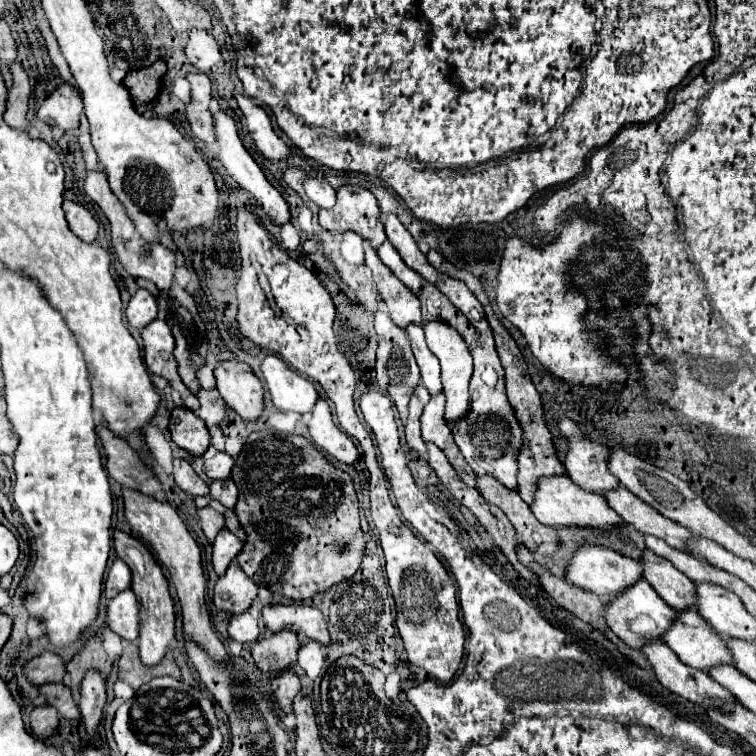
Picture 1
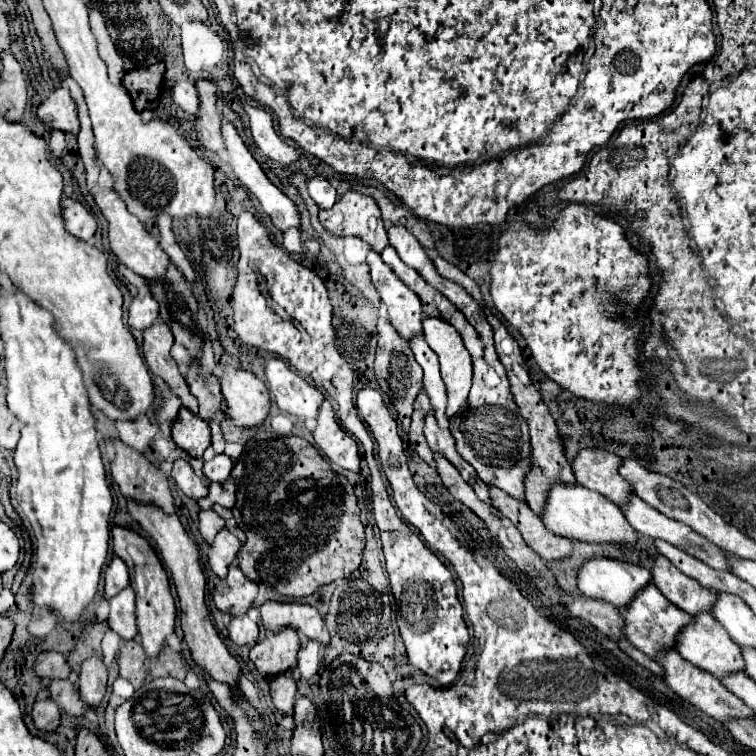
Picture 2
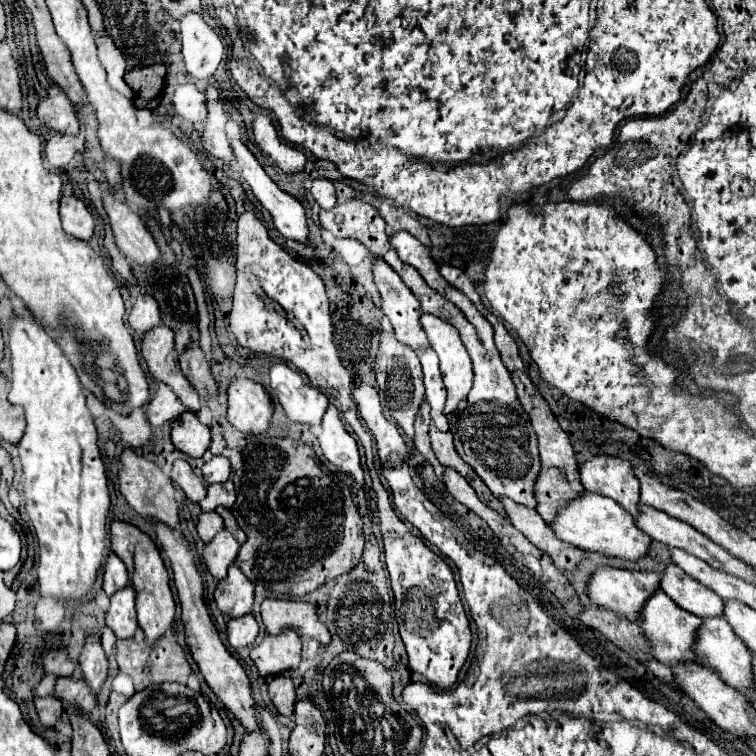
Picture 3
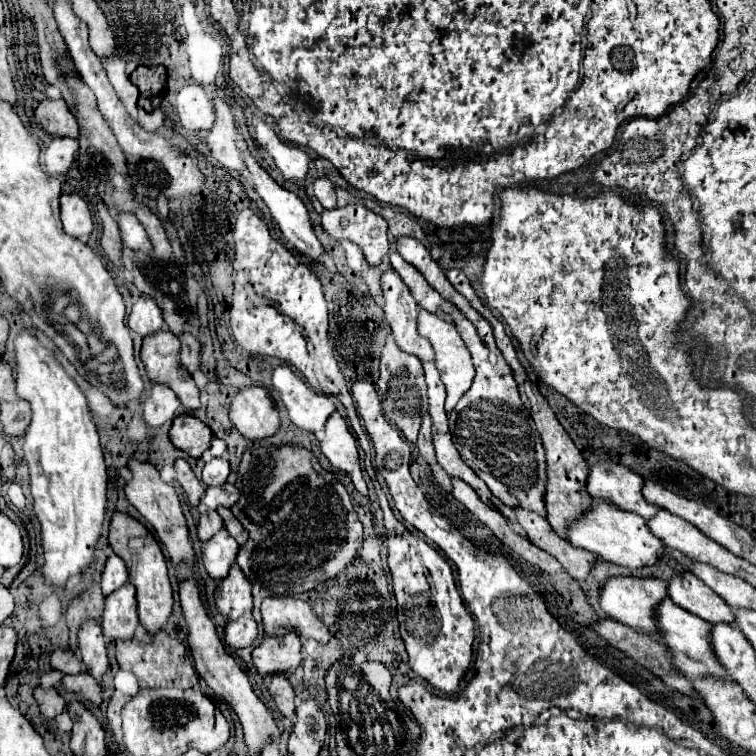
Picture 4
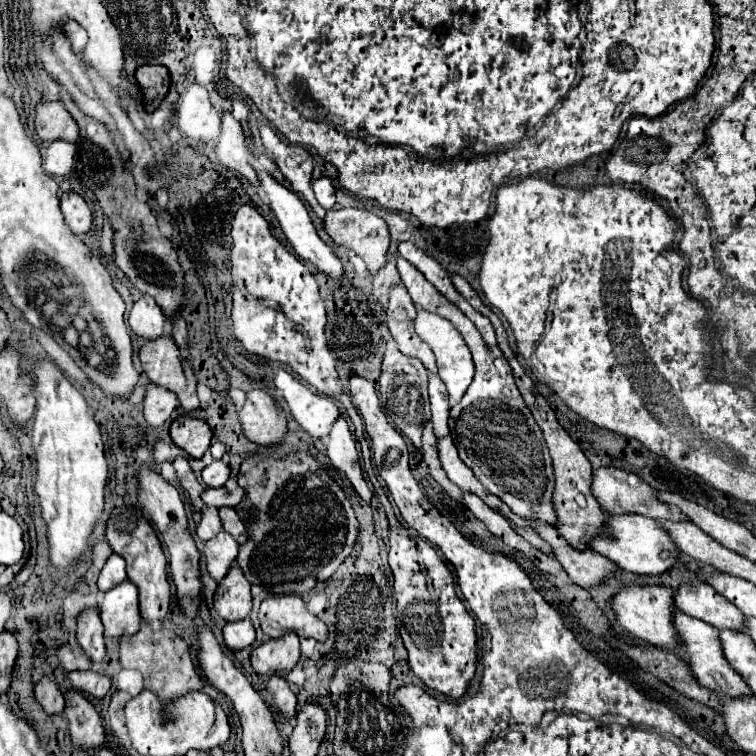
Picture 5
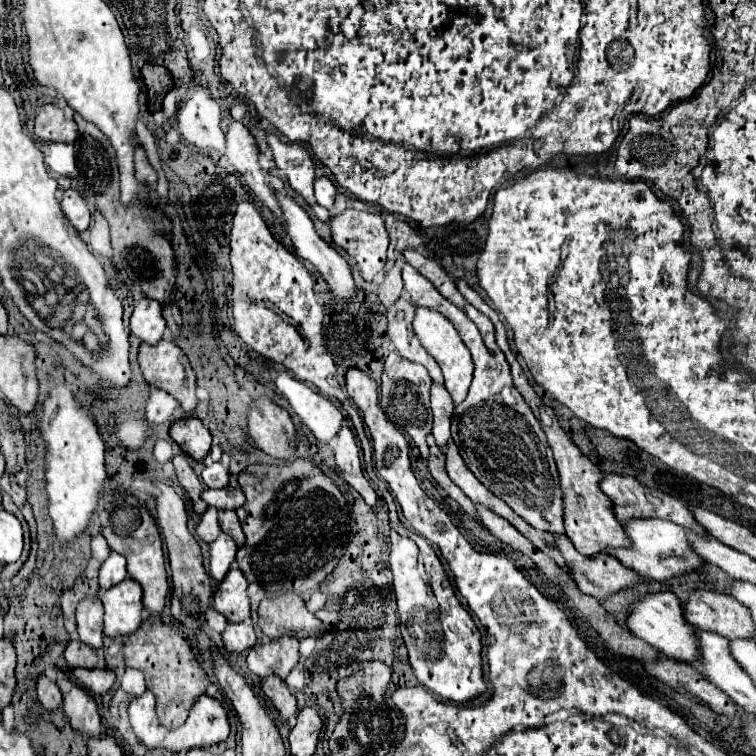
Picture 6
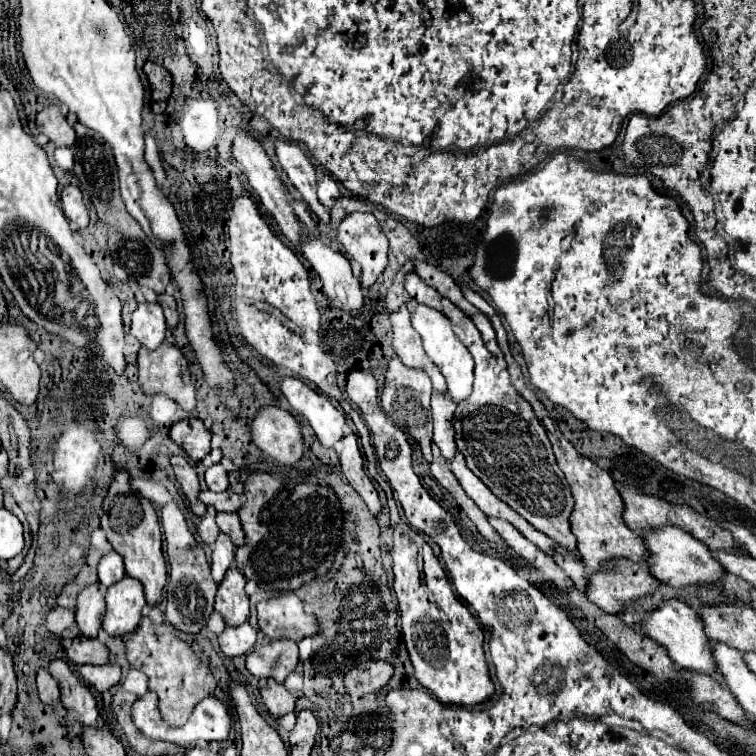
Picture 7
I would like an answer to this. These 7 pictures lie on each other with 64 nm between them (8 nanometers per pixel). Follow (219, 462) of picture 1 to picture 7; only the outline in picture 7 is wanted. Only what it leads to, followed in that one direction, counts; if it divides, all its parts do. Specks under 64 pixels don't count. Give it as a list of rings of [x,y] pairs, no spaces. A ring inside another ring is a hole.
[[[214,464],[206,470],[206,484],[208,484],[208,490],[212,492],[224,492],[228,490],[228,472],[224,470],[222,464]]]

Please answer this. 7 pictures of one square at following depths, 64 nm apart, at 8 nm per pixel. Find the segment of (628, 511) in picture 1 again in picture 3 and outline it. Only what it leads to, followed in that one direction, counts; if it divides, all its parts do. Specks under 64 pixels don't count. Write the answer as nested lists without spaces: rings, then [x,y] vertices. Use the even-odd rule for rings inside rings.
[[[642,506],[642,510],[644,510],[644,512],[636,516],[636,524],[638,524],[652,540],[662,542],[662,544],[672,546],[672,548],[676,546],[676,548],[680,548],[680,550],[684,550],[684,552],[688,552],[688,554],[692,554],[692,556],[696,556],[696,558],[708,562],[712,568],[722,570],[722,572],[728,572],[728,574],[738,576],[738,578],[742,578],[742,580],[746,580],[746,582],[752,584],[752,576],[748,576],[748,564],[742,562],[742,560],[738,560],[738,558],[732,556],[730,552],[726,552],[722,546],[718,546],[716,542],[712,542],[710,538],[706,538],[704,534],[700,534],[696,528],[692,528],[692,526],[686,524],[686,522],[680,522],[678,518],[668,516],[668,514],[662,512],[662,510],[656,510],[656,508],[650,508],[650,506]]]

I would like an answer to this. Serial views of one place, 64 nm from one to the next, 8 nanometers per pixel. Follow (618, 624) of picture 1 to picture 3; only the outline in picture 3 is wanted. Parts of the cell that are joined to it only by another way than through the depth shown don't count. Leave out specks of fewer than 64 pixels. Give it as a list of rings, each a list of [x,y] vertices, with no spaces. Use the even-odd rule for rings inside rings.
[[[658,590],[642,610],[640,628],[644,630],[644,636],[650,640],[652,656],[656,656],[658,662],[672,666],[682,662],[696,662],[696,656],[692,656],[692,644],[696,644],[696,628],[700,628],[702,618],[682,610],[678,604],[674,604],[662,590]]]

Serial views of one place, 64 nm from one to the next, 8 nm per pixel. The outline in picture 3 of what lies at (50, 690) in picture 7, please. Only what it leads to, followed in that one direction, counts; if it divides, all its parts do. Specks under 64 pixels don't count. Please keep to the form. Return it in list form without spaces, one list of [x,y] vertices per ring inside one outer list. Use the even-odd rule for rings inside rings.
[[[48,694],[48,696],[34,696],[34,704],[36,704],[36,712],[40,716],[40,722],[44,726],[54,726],[56,720],[62,716],[62,702],[56,700],[54,694]]]

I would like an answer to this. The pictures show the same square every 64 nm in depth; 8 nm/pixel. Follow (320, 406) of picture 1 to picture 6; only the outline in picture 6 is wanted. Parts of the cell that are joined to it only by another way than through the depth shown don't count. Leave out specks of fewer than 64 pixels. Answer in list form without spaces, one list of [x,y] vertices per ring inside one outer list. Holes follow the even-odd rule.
[[[342,428],[338,432],[332,448],[334,448],[334,454],[336,454],[336,464],[338,464],[344,480],[364,498],[364,502],[370,508],[376,508],[378,496],[376,496],[374,488],[370,486],[370,482],[362,474],[358,446],[356,446],[356,438],[354,438],[352,430],[350,428]]]

